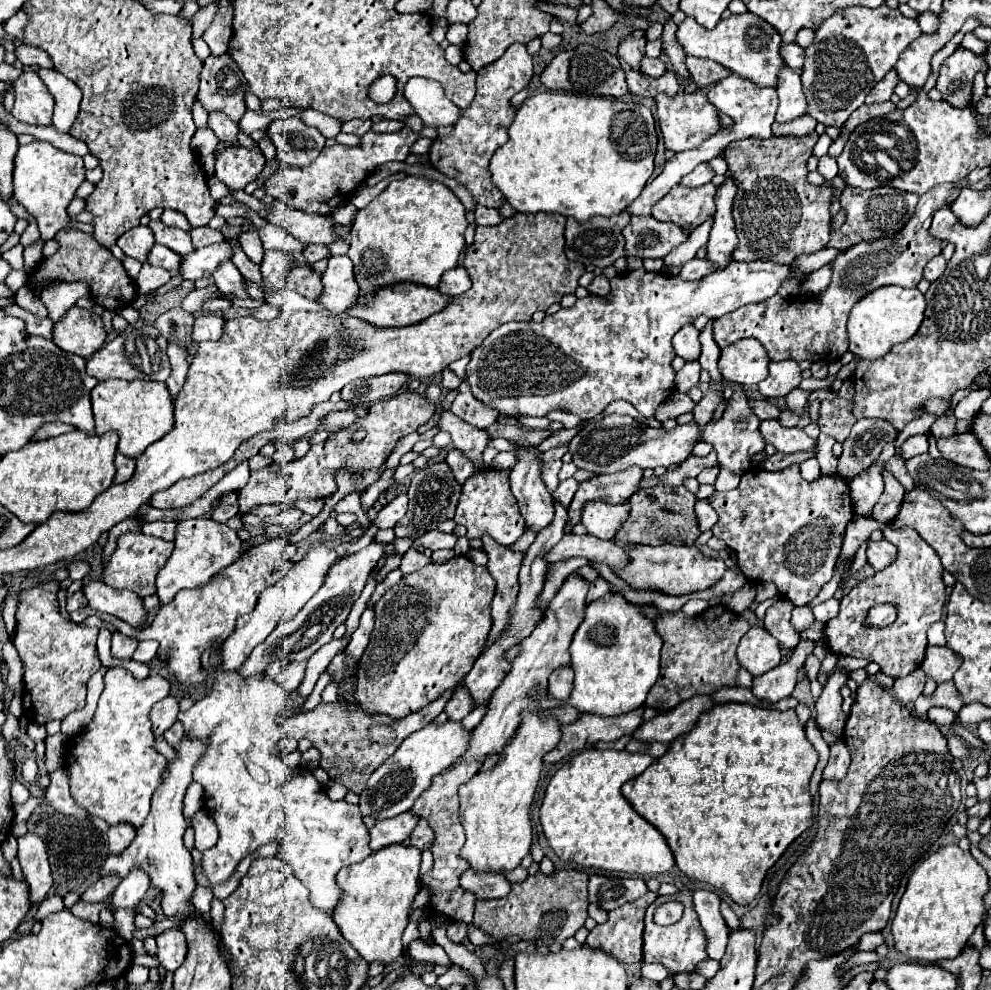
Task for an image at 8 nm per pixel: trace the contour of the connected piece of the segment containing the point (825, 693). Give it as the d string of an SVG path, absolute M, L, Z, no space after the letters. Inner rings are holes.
M834 672L828 678L828 684L822 690L820 700L816 702L816 724L822 732L836 734L838 738L844 736L844 726L846 726L846 714L842 712L842 696L840 688L846 684L846 674L844 672Z

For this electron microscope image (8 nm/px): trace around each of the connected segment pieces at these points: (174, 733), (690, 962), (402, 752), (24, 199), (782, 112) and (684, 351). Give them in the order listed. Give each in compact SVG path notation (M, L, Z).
M174 722L174 726L164 734L164 740L170 744L170 746L176 746L176 742L182 740L182 734L184 734L184 726L180 722Z
M682 890L674 896L670 896L672 900L678 900L684 904L684 916L676 922L676 924L670 924L670 926L658 926L652 922L652 916L654 916L654 910L668 900L668 896L660 896L648 910L646 910L646 928L644 928L644 962L660 962L664 964L672 974L680 974L680 972L694 972L698 962L706 960L708 958L708 952L706 952L706 934L698 922L698 914L694 910L694 904L692 904L692 892L690 890Z
M446 722L442 726L428 724L426 728L410 734L400 748L386 758L368 778L368 786L360 792L360 812L362 816L372 816L374 820L384 820L398 816L412 808L416 798L432 784L432 776L448 768L462 752L466 752L470 732L462 730L460 722Z
M34 140L18 148L14 162L14 198L36 218L44 240L54 238L58 230L70 224L66 208L84 180L86 180L86 168L80 156L68 154L52 146L50 142L40 142L40 140Z
M786 68L782 74L778 74L778 98L780 106L776 112L776 122L792 122L794 118L800 118L806 114L806 96L802 92L800 74Z
M694 324L682 326L682 328L674 334L672 346L674 346L674 352L676 352L678 356L682 356L684 360L698 360L700 342L698 342L698 330L694 328Z

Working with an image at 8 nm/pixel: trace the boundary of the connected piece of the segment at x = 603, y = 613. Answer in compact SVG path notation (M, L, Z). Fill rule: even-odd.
M608 594L588 604L586 618L574 634L570 644L572 670L574 670L574 690L570 694L570 704L580 712L590 712L598 716L618 716L636 710L644 704L650 688L660 674L660 650L662 638L656 632L654 620L646 618L638 604L628 602L622 594Z

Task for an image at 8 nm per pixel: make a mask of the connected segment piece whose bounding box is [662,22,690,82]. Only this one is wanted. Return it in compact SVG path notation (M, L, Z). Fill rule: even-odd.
M674 22L664 24L662 38L664 38L664 54L668 56L668 60L670 60L672 68L674 68L674 72L676 72L676 76L680 80L690 82L690 72L684 66L684 56L686 54L684 54L684 48L680 46L680 42L676 40L676 24Z

